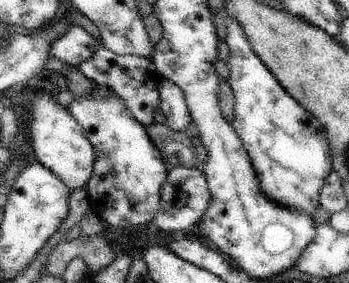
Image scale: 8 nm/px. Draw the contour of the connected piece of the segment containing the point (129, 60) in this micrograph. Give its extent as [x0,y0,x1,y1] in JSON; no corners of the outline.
[79,46,163,126]

